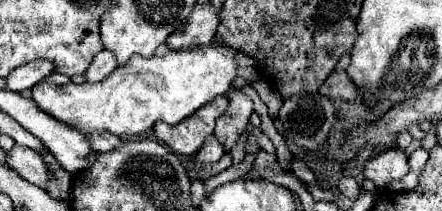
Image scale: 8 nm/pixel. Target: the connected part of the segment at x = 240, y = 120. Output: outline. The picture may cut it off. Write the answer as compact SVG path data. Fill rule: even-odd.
M239 90L229 94L229 108L223 116L219 116L215 126L215 138L223 144L227 152L235 146L239 136L245 132L251 112L253 112L253 102L249 96L245 96Z

